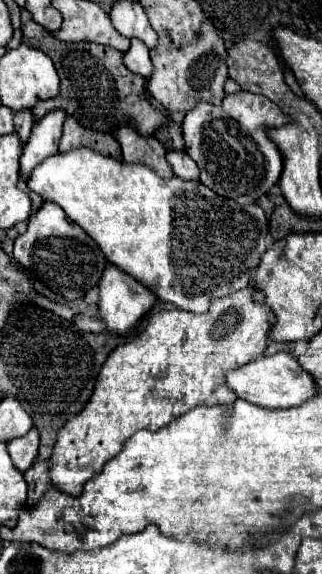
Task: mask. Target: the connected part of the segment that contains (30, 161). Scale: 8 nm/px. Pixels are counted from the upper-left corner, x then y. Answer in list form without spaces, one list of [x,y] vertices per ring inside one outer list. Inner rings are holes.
[[[57,110],[57,112],[49,112],[47,116],[43,116],[41,120],[37,120],[33,124],[31,136],[29,136],[27,144],[23,146],[23,154],[21,154],[21,172],[25,178],[29,178],[31,170],[41,160],[45,160],[47,156],[57,152],[65,118],[67,118],[67,114]]]

